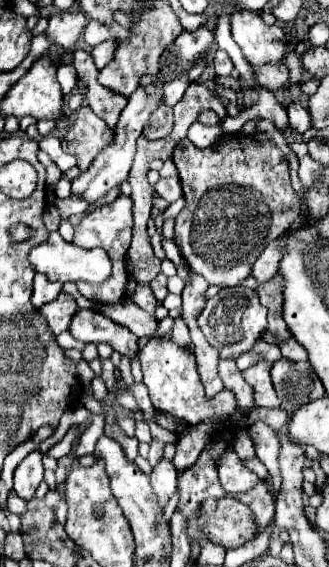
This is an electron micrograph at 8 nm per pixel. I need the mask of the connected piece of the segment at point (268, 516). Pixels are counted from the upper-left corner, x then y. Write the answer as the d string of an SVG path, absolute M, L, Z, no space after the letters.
M261 480L254 488L246 492L240 493L237 497L239 501L243 501L245 505L249 505L253 509L255 515L255 523L257 529L263 531L265 525L273 519L275 515L275 499L267 482Z

